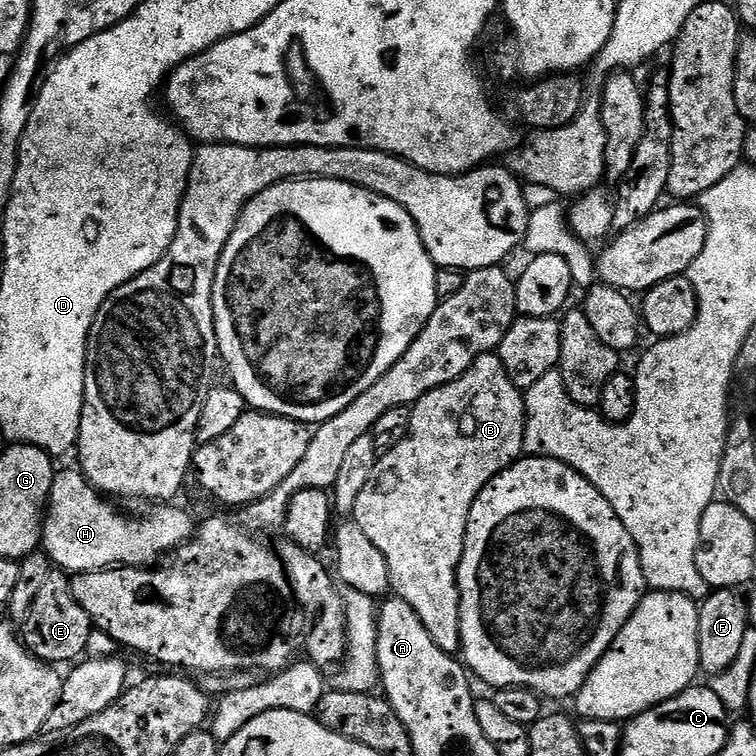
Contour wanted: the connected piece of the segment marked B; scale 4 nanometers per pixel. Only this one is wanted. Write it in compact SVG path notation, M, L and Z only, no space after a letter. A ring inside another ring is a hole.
M499 355L480 356L466 374L411 405L410 434L377 459L370 482L358 494L354 522L382 550L390 570L391 591L422 618L422 626L444 652L460 652L460 583L456 574L464 553L470 510L493 478L521 459L524 452L524 398L510 382Z

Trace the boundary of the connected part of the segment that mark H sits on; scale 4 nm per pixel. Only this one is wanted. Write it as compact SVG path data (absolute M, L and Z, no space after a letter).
M75 467L65 472L57 471L52 478L52 489L48 499L48 511L44 517L44 534L42 548L47 553L51 563L57 569L68 574L77 572L94 572L102 568L147 568L161 563L169 554L187 544L194 535L194 523L188 512L172 506L156 506L149 516L127 516L115 508L111 499L105 498L97 492L83 472Z

